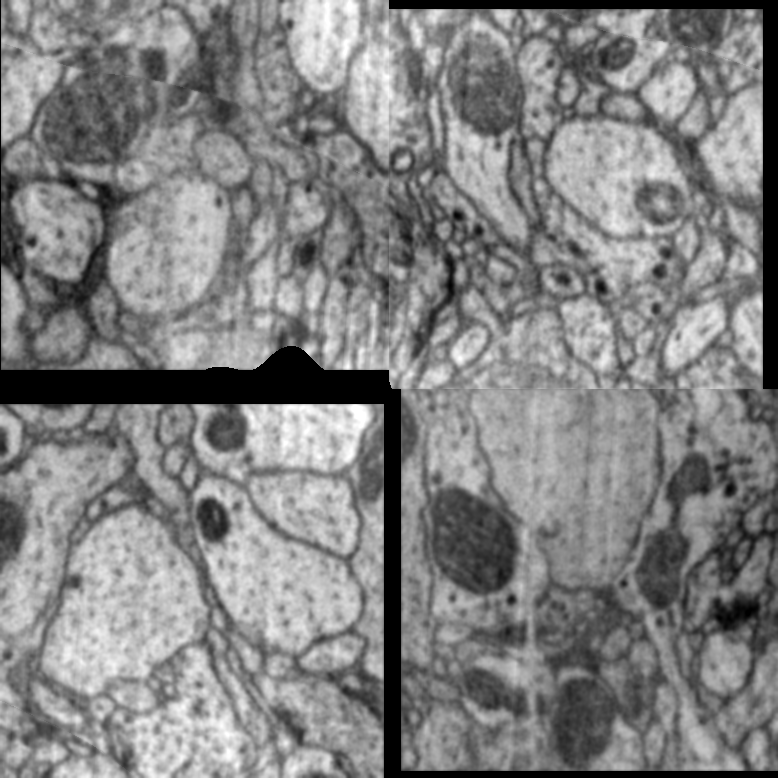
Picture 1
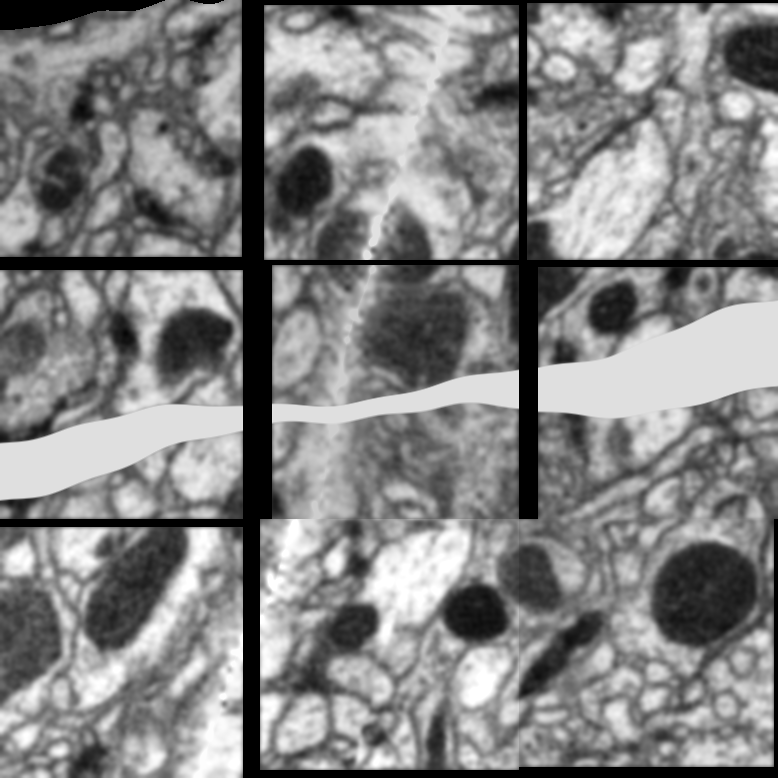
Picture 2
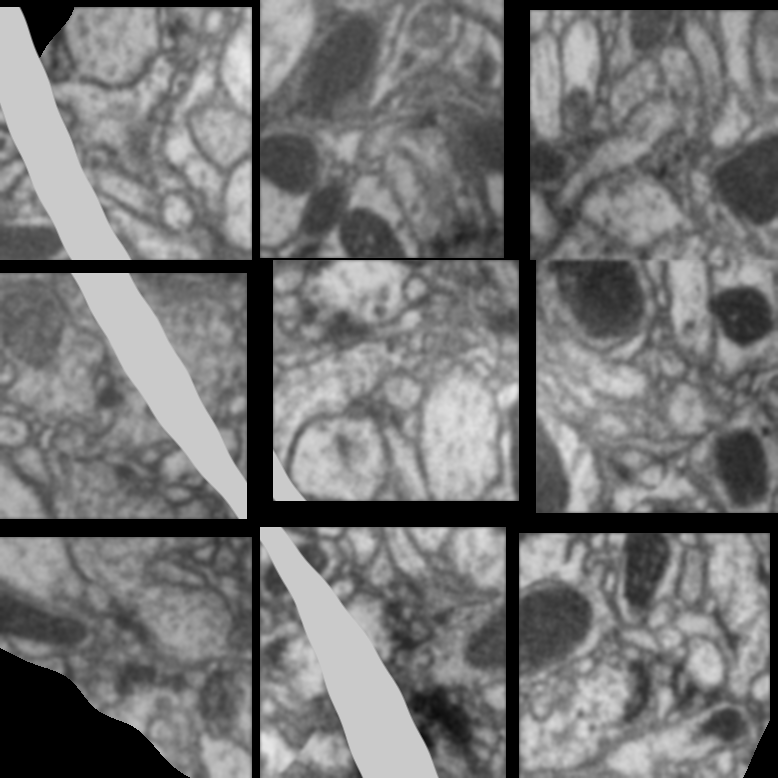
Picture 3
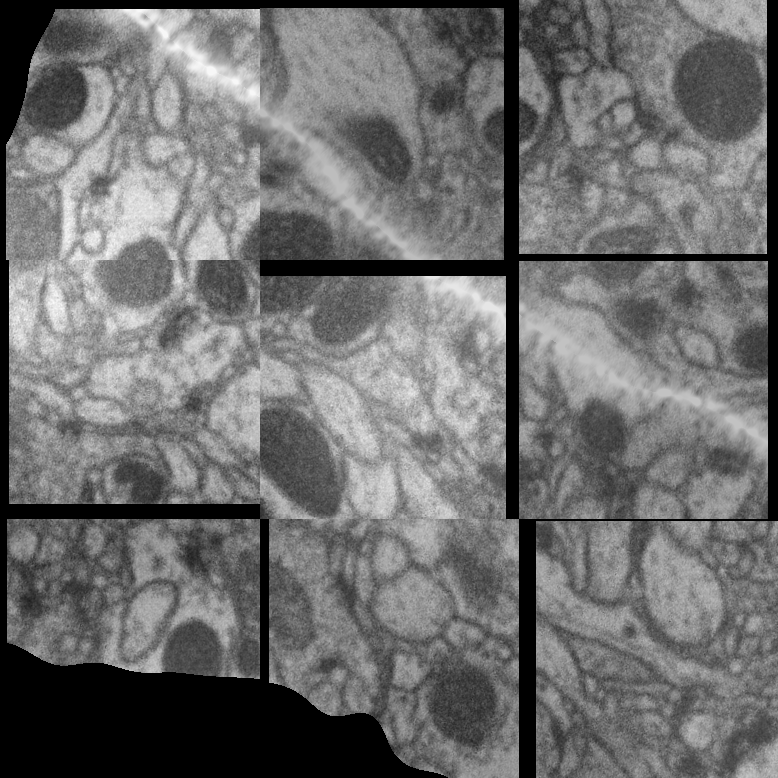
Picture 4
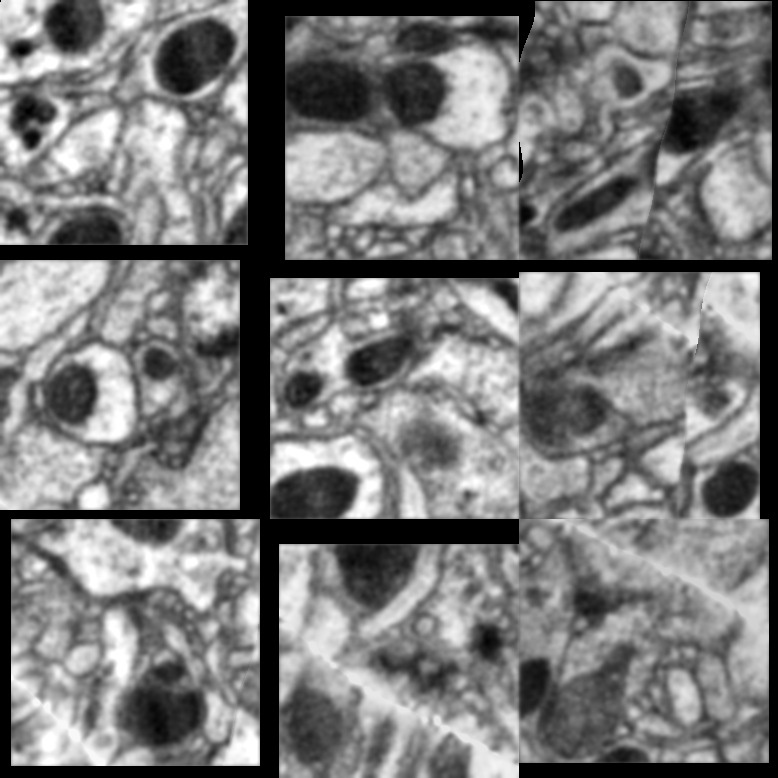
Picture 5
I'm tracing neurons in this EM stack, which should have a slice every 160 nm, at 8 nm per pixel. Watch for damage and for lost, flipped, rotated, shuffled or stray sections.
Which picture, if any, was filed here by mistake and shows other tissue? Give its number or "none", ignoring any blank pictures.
1

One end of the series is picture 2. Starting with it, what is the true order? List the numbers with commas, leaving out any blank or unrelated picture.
2, 4, 5, 3

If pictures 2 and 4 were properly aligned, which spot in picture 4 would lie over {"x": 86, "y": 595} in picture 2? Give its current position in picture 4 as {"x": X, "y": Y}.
{"x": 455, "y": 614}

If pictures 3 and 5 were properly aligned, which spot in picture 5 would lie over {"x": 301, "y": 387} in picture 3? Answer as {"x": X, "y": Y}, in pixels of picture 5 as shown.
{"x": 44, "y": 472}

